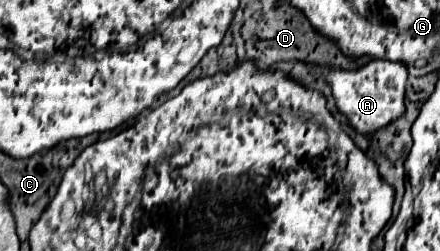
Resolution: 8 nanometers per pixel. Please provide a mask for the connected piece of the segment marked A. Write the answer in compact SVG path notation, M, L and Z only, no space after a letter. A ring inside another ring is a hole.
M373 59L357 71L341 71L341 69L327 71L325 81L333 89L337 107L343 115L347 115L347 119L357 131L369 135L371 131L377 131L379 127L385 127L387 123L391 123L391 119L397 119L399 115L403 115L407 67L401 67L401 65L403 63L387 63L383 59Z

